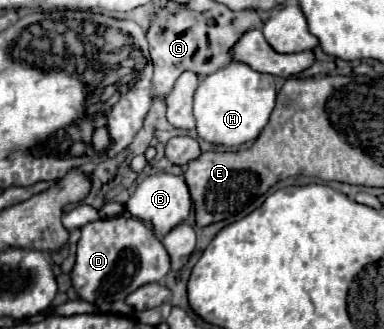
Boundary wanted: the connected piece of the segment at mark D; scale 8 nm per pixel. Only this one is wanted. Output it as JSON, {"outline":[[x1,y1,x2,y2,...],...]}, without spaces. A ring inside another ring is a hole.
{"outline":[[135,217,95,219,81,227,81,239,77,241,75,267,71,271,71,283,79,299,101,305,123,301,131,291,147,283,159,283,169,273,169,257,161,241,155,239,151,229]]}

